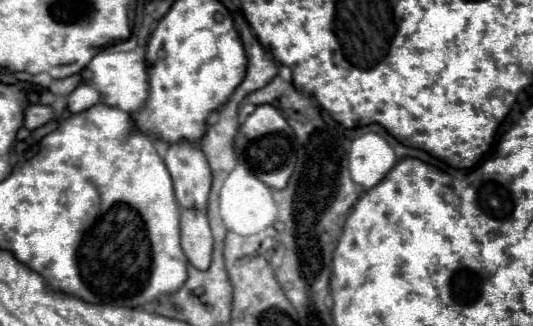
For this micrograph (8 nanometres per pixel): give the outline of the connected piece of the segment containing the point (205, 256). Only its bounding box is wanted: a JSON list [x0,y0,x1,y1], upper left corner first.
[181,210,213,270]

